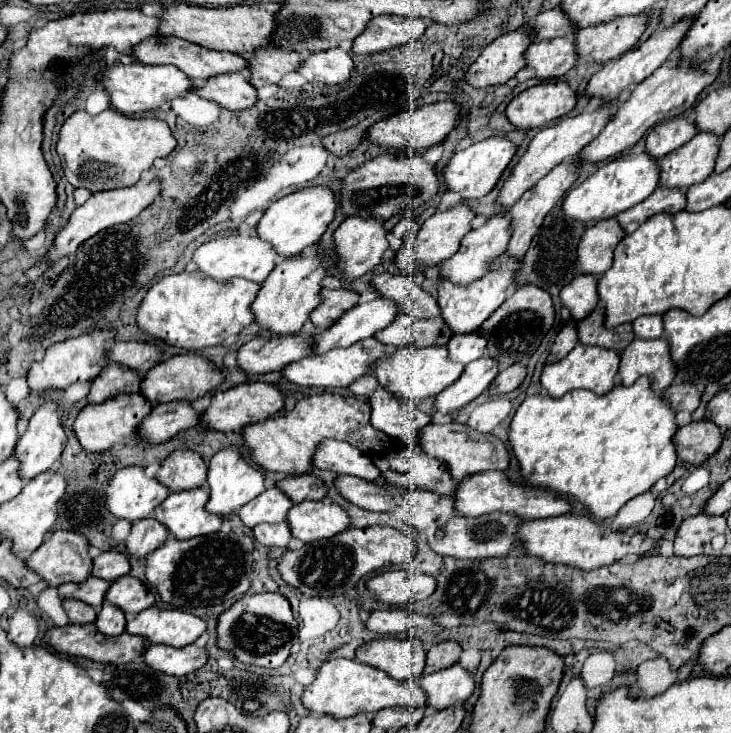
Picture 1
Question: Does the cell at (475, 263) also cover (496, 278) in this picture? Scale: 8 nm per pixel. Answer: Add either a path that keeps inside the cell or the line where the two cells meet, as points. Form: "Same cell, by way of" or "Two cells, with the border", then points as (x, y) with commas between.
Two cells, with the border (458, 285), (470, 285), (480, 280), (481, 277), (485, 276), (485, 273), (489, 272), (489, 267), (492, 267), (492, 264), (501, 255), (504, 254)

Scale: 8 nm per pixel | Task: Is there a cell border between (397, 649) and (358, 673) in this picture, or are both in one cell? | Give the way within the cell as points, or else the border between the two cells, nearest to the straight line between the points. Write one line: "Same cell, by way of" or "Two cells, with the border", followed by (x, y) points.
Two cells, with the border (355, 659), (362, 662), (362, 664), (367, 664), (372, 666), (372, 668), (387, 672), (388, 676), (396, 680), (412, 681), (419, 679)

